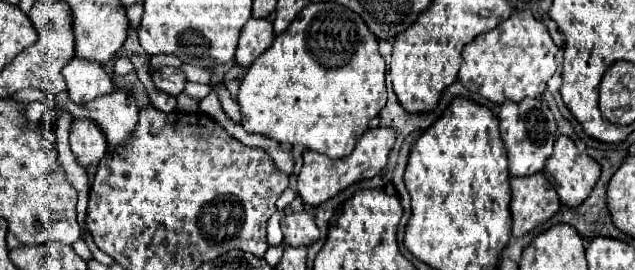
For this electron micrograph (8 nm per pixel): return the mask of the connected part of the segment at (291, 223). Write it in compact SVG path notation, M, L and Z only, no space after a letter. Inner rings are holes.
M302 211L296 215L284 215L280 225L282 225L282 233L284 233L284 245L290 245L290 247L298 247L298 245L308 247L320 235L320 231L314 223L314 215L308 211Z

